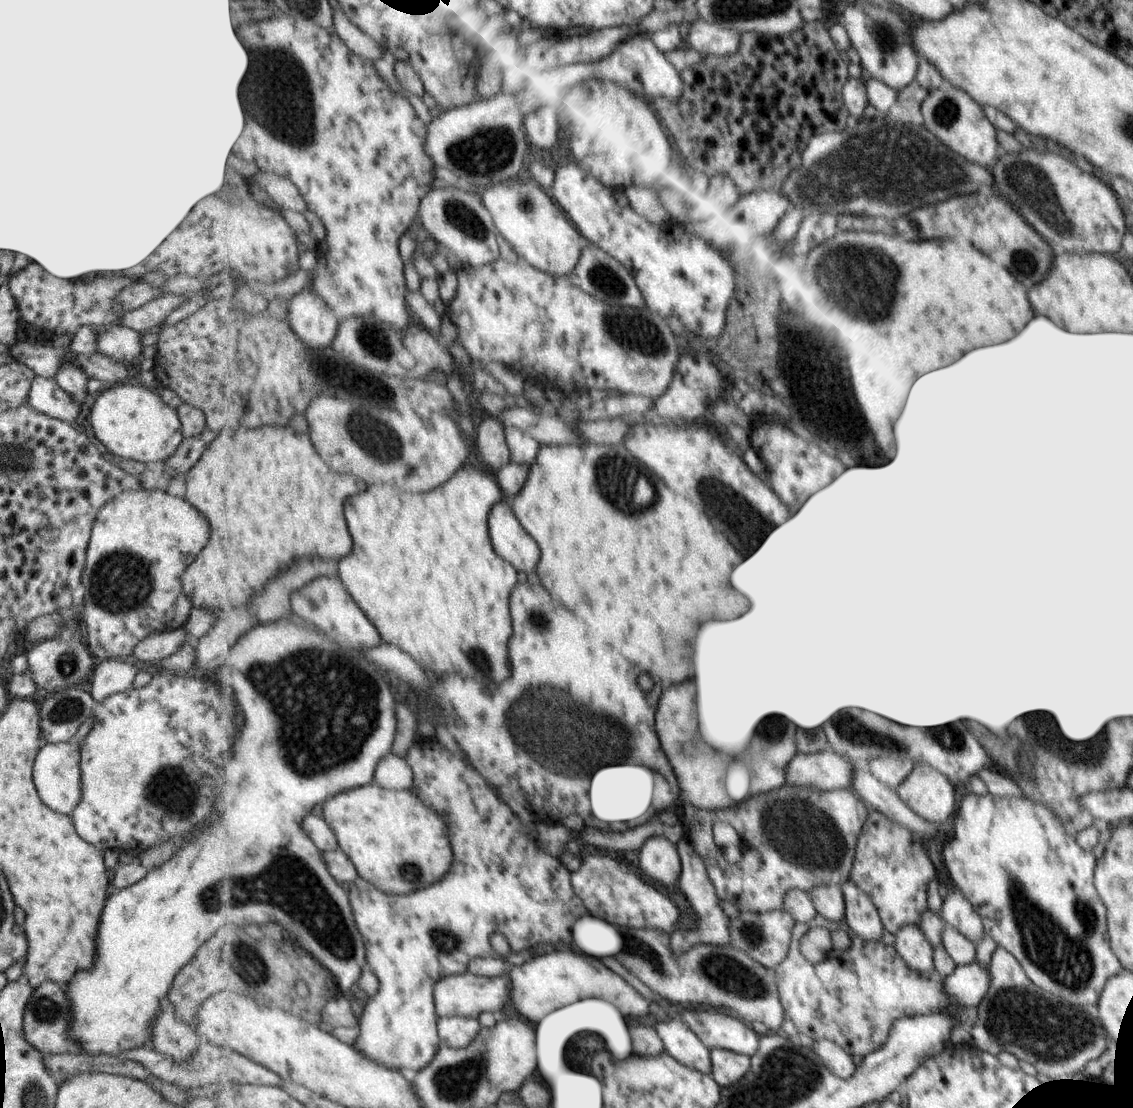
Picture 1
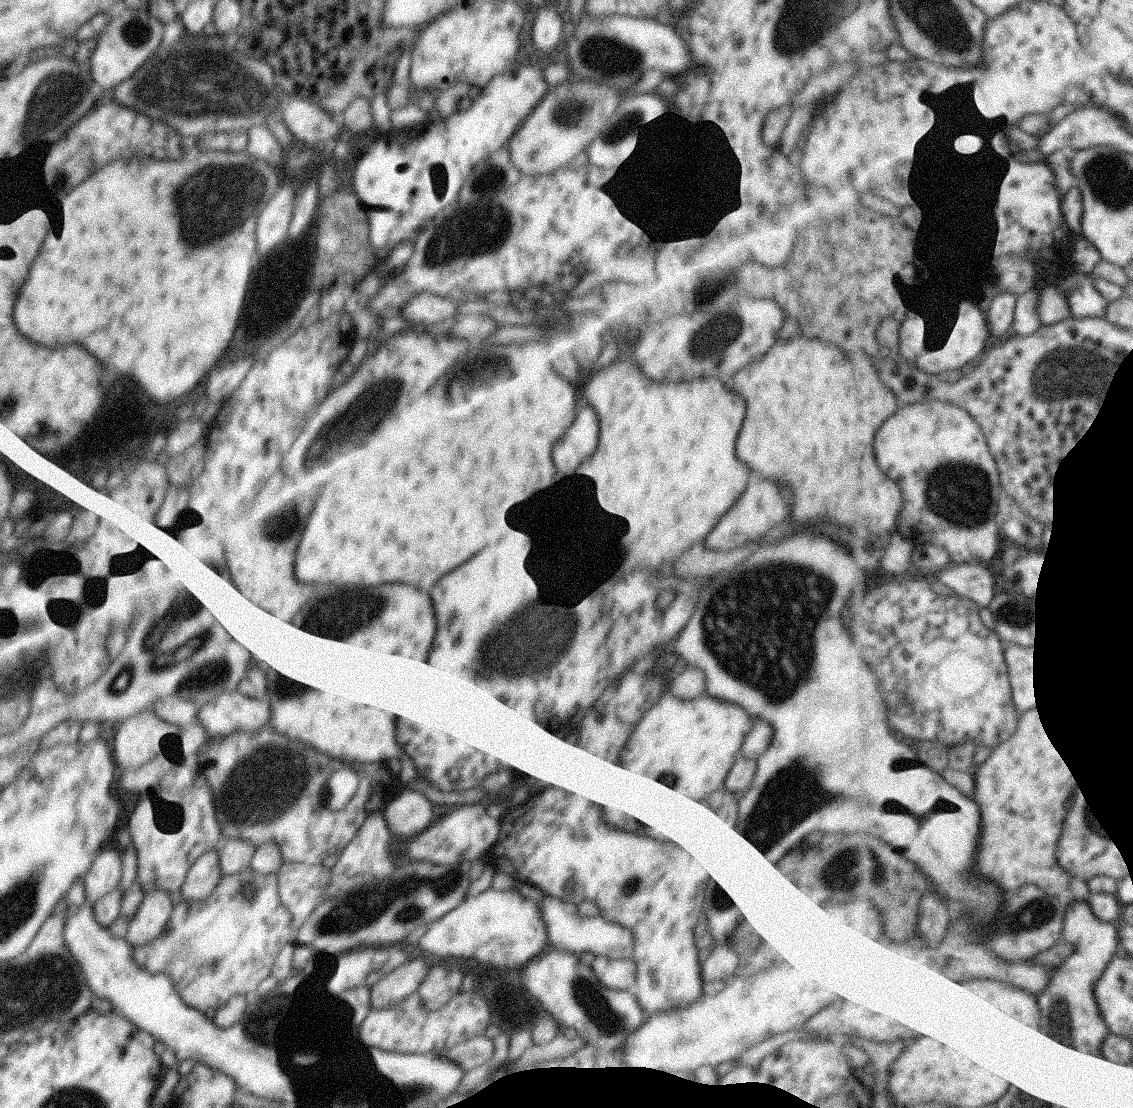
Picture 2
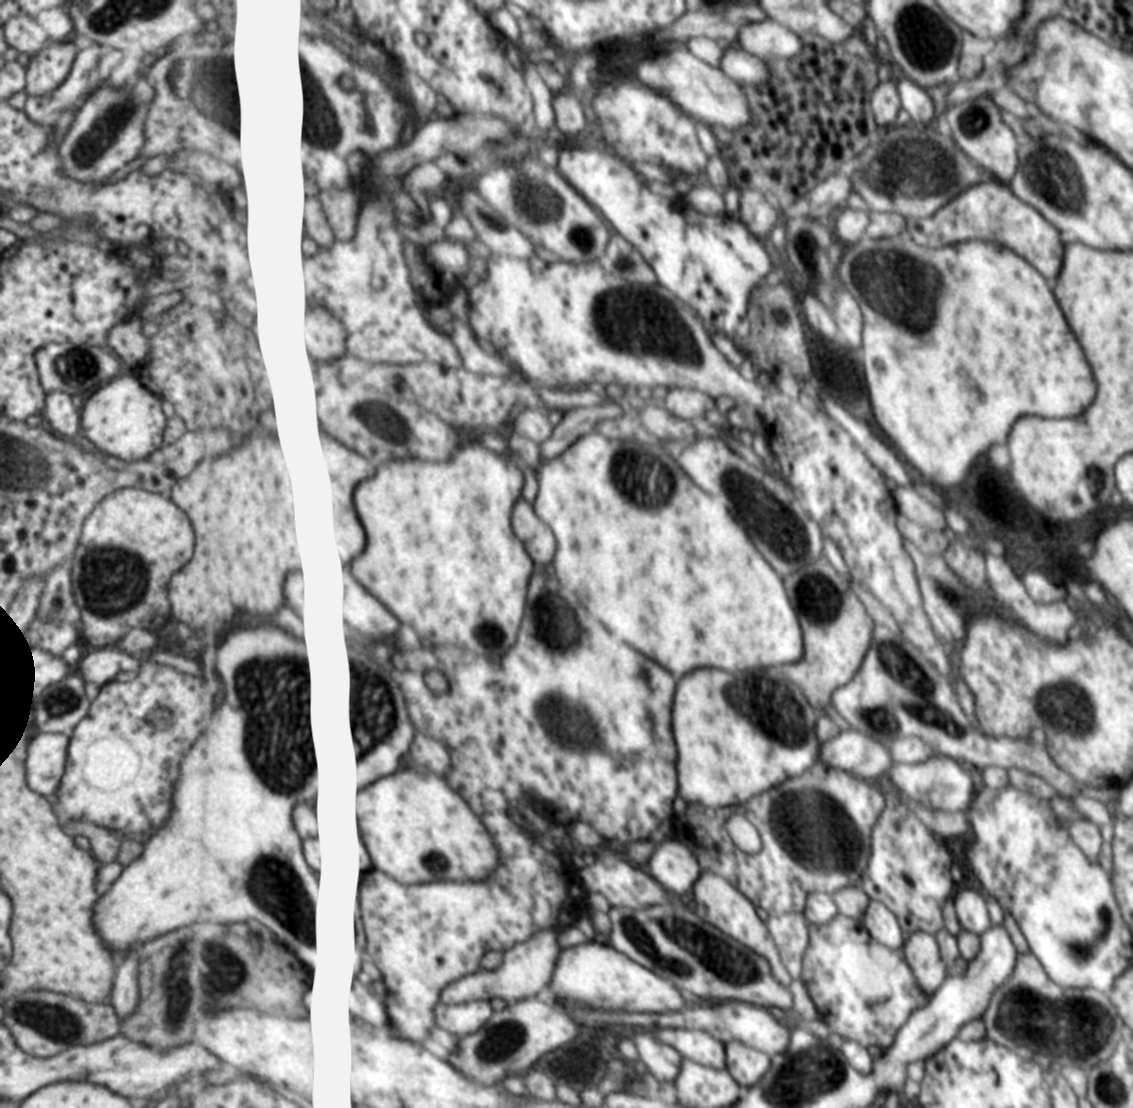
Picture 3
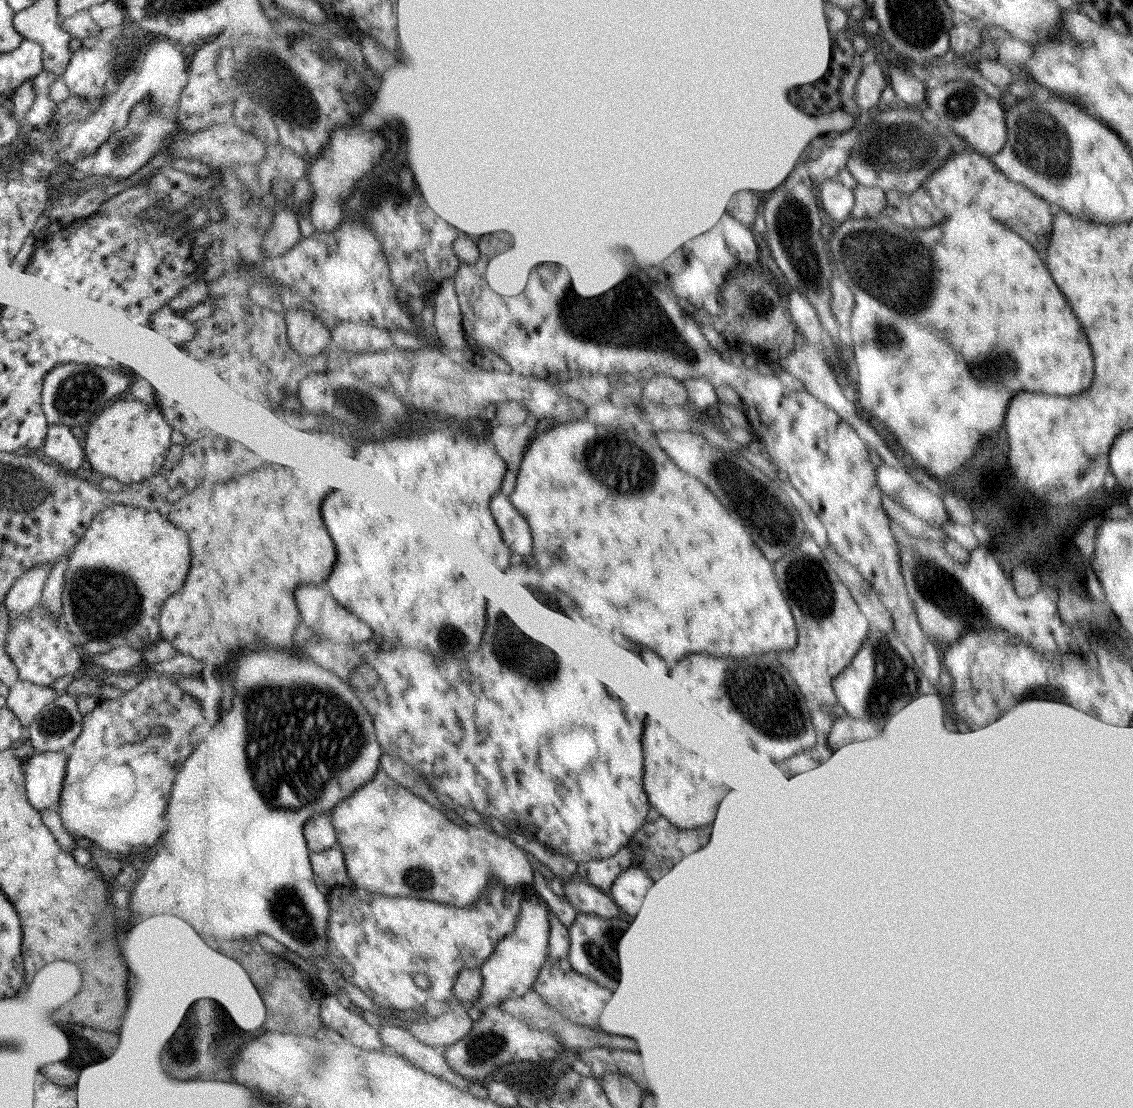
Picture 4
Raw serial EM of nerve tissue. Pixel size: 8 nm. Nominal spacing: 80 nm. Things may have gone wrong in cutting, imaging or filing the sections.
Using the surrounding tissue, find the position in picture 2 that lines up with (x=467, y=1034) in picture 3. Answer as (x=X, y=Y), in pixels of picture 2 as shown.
(x=612, y=986)

